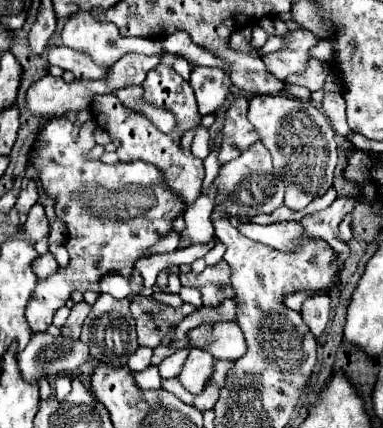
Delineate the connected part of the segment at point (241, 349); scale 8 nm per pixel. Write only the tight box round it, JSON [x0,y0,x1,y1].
[188,321,246,361]

